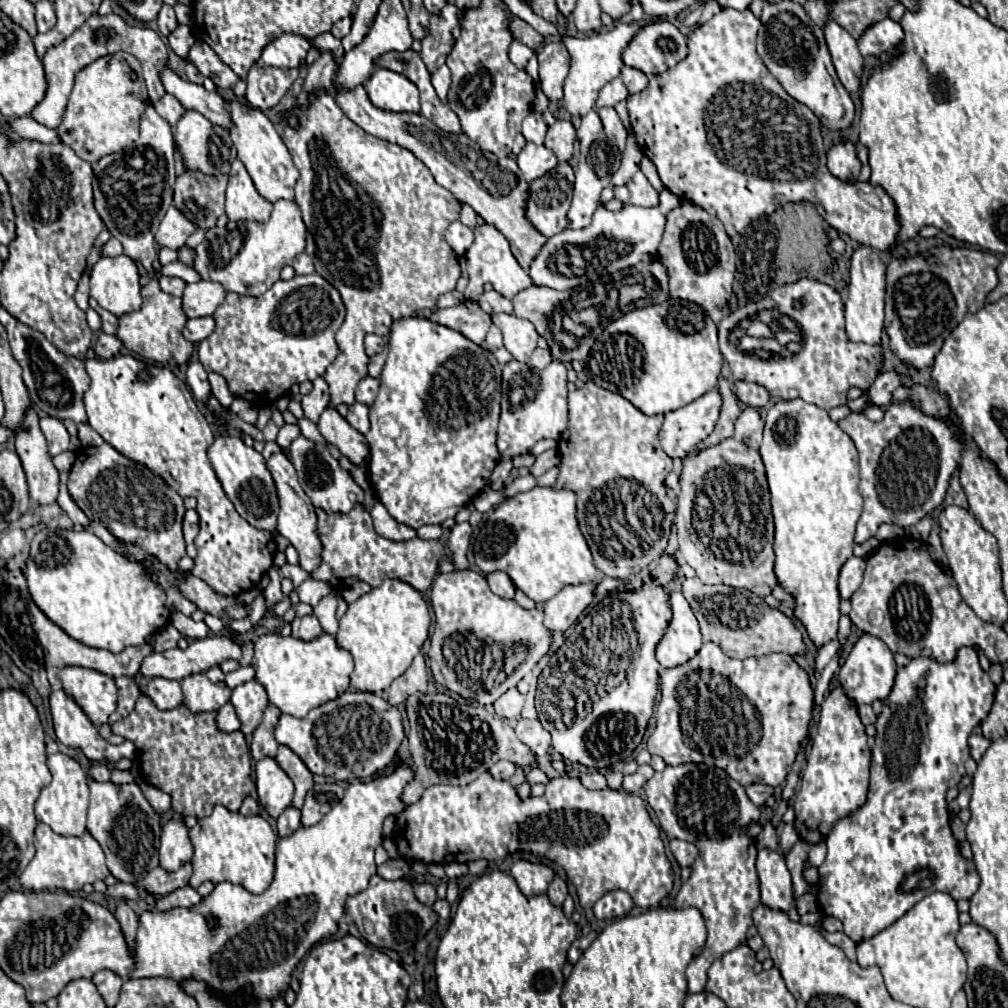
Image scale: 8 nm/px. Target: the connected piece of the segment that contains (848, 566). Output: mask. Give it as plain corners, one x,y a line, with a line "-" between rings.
852,556
840,570
840,580
838,580
838,590
840,590
840,598
850,600
852,594
858,590
858,586
862,584
862,574
864,574
864,566
866,562
862,558

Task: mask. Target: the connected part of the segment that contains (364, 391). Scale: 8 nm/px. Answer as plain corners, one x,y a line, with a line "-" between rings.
366,376
366,378
358,384
358,388
356,388
356,400
362,402
362,404
366,404
366,406
370,406
370,404
374,402
376,394
378,394
378,388
380,388
380,382
378,382
376,378

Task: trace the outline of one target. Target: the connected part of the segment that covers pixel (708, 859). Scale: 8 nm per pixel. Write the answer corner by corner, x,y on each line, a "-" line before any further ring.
706,764
666,766
662,772
656,772
646,782
644,792
666,836
686,840
698,846
698,858
690,864
690,878
680,886
674,898
674,908
698,908
704,918
706,932
708,932
706,942
702,946
702,952
694,956
686,968
688,992
702,992
706,986
706,972
710,964
746,940
746,930
752,926
752,910
760,904
758,874
754,866
758,848
756,848
754,838
746,836
746,828
760,820
760,810
750,802
750,798
746,798
742,784
732,780
724,770
708,768

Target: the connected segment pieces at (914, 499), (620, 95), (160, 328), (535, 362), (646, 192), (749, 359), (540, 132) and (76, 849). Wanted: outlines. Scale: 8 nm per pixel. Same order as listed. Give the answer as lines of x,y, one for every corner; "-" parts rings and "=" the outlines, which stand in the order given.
892,402
882,422
870,422
862,412
852,412
838,424
854,440
860,454
864,512
856,528
856,544
872,538
884,522
908,528
942,504
962,450
954,424
930,418
908,402
=
614,78
614,80
610,80
610,82
600,90
600,96
598,96
598,100
596,100
596,106
598,106
598,108
602,108
602,106
614,108
618,102
626,100
626,96
628,96
628,90
626,90
626,86
622,84
622,78
=
152,278
142,288
142,300
144,302
138,312
130,312
118,318
118,332
116,332
118,340
124,344
124,348
138,354
140,358
154,360
166,366
186,364
194,354
194,344
182,336
184,324
188,320
182,310
182,300
172,294
162,292
158,278
=
536,348
534,350
534,354
530,356
530,360
528,360
528,364
532,366
532,368
544,368
544,366
548,366
550,364
550,352
546,352
546,350
542,350
542,348
=
636,172
628,180
626,188
630,190
630,204
644,206
644,208
658,206
658,192
652,188
652,184
646,180
646,176
642,172
=
802,278
794,284
784,284
776,288
770,298
778,304
776,308
796,322
804,332
804,346
798,354
788,358
779,358
779,355
775,355
764,360
758,358
756,354
742,352
736,344
730,344
728,340
730,332
738,326
738,322
746,318
746,308
740,308
738,312
732,314
732,318
726,318
718,324
720,350
734,378
756,382
764,386
774,398
782,400
802,398
826,410
846,404
846,394
850,388
854,386
860,390
870,388
870,382
874,382
874,378
882,372
884,348
882,344
870,346
848,340
844,330
844,304
834,286
828,286
812,278
=
532,112
530,116
524,118
522,122
522,134
526,138
526,142
534,142
534,144
544,144
544,136
546,136
548,126
544,124
542,116
=
38,824
34,834
34,846
36,846
36,856
32,858
32,862
26,866
26,870
20,876
20,886
24,890
80,892
84,884
104,880
110,874
104,862
104,852
98,846
98,842
90,838
90,832
84,832
82,836
76,836
76,838
66,838
52,832
46,824

